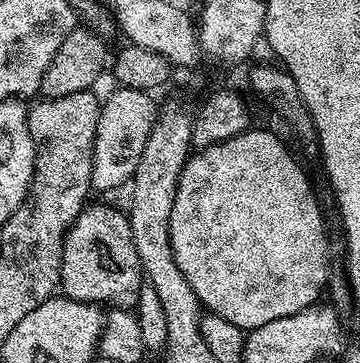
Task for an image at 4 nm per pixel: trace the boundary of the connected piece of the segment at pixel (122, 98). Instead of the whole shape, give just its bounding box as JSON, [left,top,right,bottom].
[92,86,158,193]

